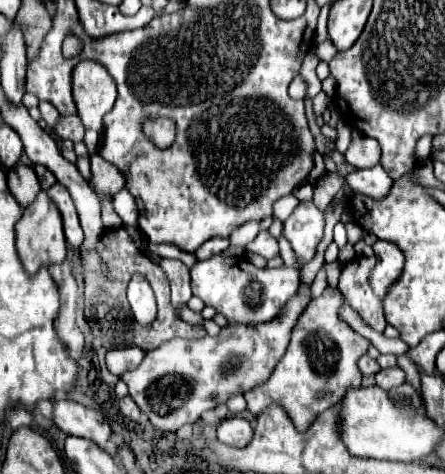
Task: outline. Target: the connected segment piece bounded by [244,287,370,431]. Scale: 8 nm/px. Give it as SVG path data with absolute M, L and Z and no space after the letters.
M326 287L322 297L308 303L308 307L304 309L298 323L292 329L290 345L284 357L278 361L274 375L270 375L270 379L260 387L252 387L250 391L244 393L248 411L252 415L258 415L258 411L276 401L290 415L298 431L308 431L310 423L314 423L314 419L322 411L326 411L344 397L346 389L360 387L362 373L356 361L366 353L370 341L360 337L344 321L340 321L338 317L340 303L342 297L332 287Z

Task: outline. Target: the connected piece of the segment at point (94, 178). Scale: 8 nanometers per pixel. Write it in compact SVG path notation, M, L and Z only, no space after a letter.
M100 155L90 157L90 185L100 201L112 197L120 189L124 189L122 173L112 165L106 163Z

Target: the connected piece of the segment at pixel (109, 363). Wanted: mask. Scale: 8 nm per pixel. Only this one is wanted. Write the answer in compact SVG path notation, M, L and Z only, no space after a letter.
M124 347L124 349L110 349L106 353L106 367L114 375L122 375L128 369L134 369L144 359L144 351L140 347Z

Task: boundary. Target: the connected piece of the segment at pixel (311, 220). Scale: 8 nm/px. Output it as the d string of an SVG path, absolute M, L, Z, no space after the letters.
M300 203L298 209L284 221L282 235L290 241L300 261L308 263L316 253L316 245L322 239L322 231L324 213L318 211L314 203Z

